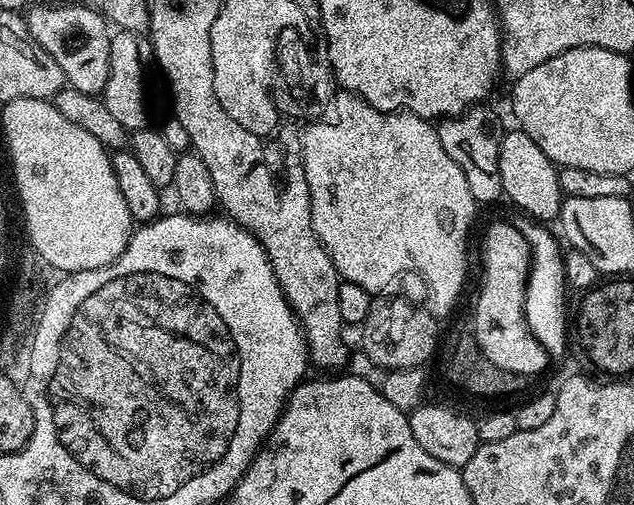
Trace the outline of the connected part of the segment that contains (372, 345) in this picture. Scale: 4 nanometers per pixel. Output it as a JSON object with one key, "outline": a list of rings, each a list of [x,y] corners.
{"outline":[[[382,300],[371,303],[368,318],[360,325],[361,351],[372,362],[391,368],[422,368],[438,348],[439,321],[425,307],[417,308],[410,300]]]}

